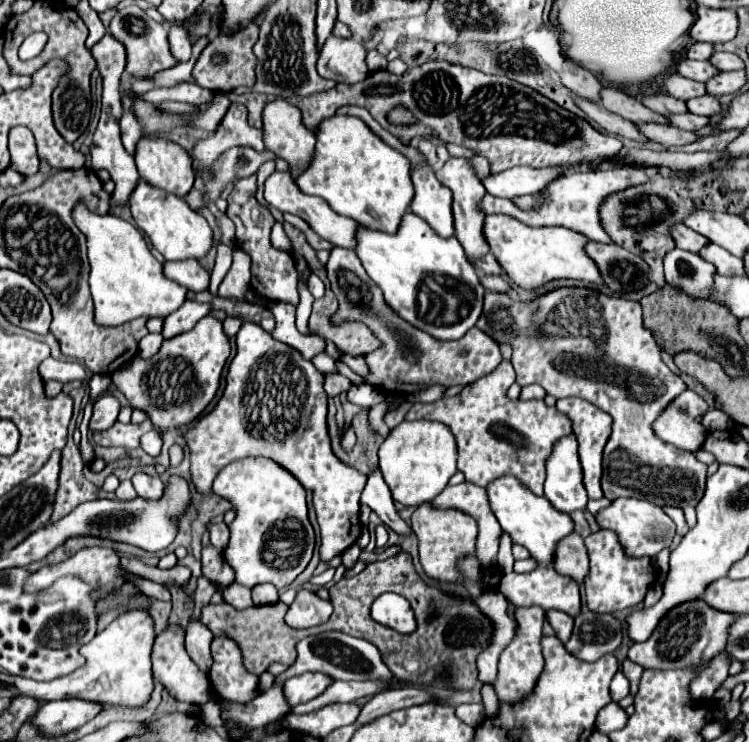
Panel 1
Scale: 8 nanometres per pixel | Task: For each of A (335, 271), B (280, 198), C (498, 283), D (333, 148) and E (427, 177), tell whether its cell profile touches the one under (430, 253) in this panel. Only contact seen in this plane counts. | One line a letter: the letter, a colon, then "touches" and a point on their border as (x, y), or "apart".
A: touches (397, 313)
B: touches (356, 237)
C: touches (481, 283)
D: touches (384, 230)
E: touches (430, 226)

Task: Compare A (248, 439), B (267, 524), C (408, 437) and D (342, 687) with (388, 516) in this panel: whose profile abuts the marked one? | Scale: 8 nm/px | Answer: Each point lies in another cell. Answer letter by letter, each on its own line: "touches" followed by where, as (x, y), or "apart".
A: touches (363, 489)
B: apart
C: touches (387, 485)
D: apart

